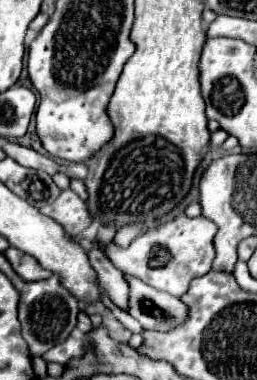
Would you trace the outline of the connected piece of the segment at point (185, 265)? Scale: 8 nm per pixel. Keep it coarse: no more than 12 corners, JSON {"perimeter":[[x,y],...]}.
{"perimeter":[[176,215],[104,253],[174,297],[210,271],[216,225]]}

